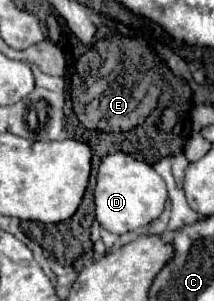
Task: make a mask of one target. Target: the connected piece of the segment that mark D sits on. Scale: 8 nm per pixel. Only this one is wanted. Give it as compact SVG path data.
M123 152L109 154L107 158L103 158L97 174L95 214L97 214L97 222L105 230L113 234L125 234L151 224L161 216L165 208L165 200L167 200L165 180L149 164L139 162Z

